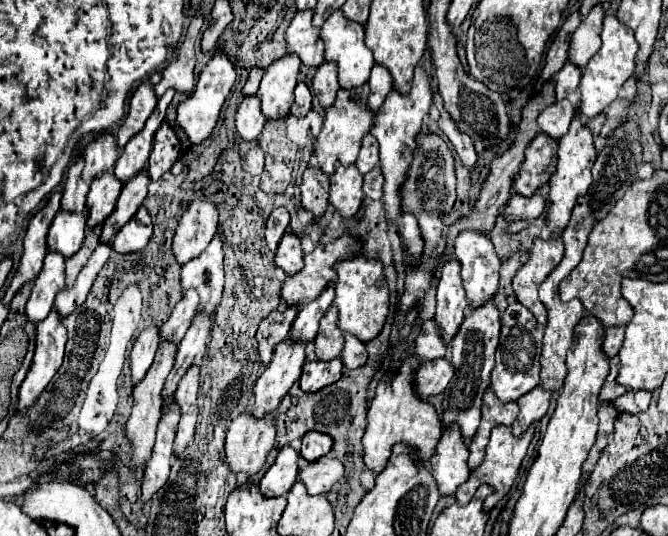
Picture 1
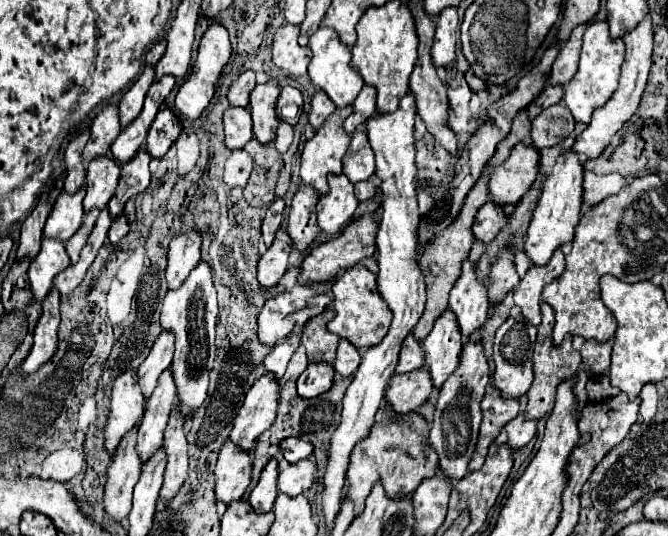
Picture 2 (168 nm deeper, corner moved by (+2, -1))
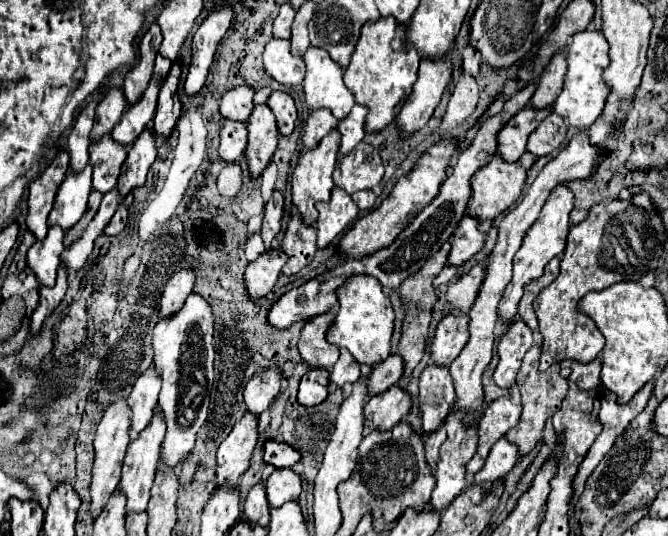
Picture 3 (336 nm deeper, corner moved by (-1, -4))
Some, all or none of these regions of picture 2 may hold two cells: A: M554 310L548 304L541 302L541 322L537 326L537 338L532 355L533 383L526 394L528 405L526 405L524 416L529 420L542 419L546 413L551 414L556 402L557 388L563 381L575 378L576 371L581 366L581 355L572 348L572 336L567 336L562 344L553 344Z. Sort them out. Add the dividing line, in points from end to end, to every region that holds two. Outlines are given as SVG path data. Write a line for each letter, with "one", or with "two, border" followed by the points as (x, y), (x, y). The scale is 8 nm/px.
A: one

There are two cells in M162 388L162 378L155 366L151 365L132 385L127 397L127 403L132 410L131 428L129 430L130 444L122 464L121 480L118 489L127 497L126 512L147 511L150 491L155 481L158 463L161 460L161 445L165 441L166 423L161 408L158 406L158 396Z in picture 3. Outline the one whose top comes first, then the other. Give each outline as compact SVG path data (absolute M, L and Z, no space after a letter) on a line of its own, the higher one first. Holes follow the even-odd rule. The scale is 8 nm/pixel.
M151 365L132 385L127 403L132 410L130 441L139 437L139 433L150 424L153 410L158 405L158 396L162 388L162 378L155 366Z
M156 405L153 410L150 424L139 433L139 437L130 441L124 456L122 464L121 480L119 481L118 489L123 491L127 497L126 512L143 512L147 511L147 506L150 499L150 491L155 481L156 470L158 463L161 460L161 445L165 441L166 423L161 408Z

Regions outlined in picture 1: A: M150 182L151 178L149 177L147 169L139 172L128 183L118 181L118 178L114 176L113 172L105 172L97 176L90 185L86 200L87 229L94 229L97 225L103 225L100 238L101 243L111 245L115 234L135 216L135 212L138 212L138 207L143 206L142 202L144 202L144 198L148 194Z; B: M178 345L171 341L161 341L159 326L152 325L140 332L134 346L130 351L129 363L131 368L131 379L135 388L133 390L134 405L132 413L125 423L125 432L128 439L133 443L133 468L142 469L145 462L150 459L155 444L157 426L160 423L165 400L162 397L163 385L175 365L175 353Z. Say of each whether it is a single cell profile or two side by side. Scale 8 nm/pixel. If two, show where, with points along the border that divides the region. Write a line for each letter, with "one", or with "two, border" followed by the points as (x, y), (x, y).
A: two, border (123, 183), (115, 207), (103, 224)
B: two, border (161, 341), (147, 371), (135, 385)

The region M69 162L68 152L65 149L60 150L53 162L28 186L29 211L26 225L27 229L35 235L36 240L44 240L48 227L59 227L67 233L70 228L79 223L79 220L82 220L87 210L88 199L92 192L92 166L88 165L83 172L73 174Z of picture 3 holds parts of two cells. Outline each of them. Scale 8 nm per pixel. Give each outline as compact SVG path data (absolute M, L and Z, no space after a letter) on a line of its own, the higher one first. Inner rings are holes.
M65 149L60 150L53 162L28 186L29 211L26 225L27 229L35 235L36 240L44 240L44 236L47 235L48 216L53 209L59 186L70 171L69 162L68 152Z
M88 165L79 174L68 171L55 196L53 209L48 216L48 227L59 227L63 232L82 220L92 192L92 166Z

